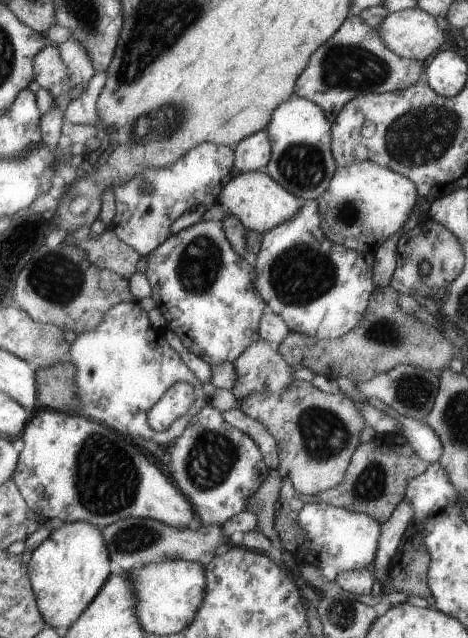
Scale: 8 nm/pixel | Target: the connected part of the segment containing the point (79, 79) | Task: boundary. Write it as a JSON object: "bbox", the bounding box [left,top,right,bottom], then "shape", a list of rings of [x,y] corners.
{"bbox":[56,37,95,88],"shape":[[[73,37],[56,48],[59,50],[61,60],[65,62],[71,88],[75,88],[80,84],[87,84],[95,75],[89,54],[73,40]]]}

